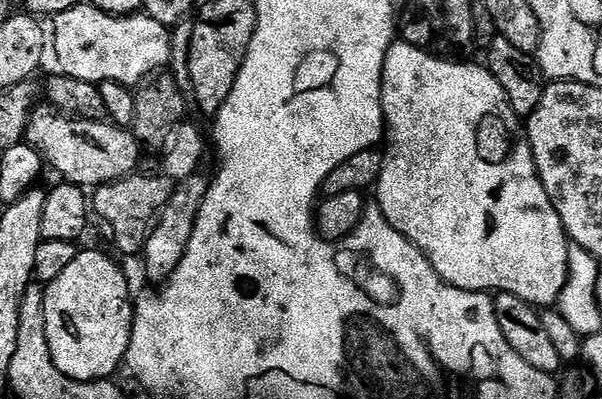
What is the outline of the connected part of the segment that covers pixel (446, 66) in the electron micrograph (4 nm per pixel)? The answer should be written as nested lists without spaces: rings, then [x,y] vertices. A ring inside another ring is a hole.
[[[396,39],[393,40],[384,60],[382,107],[384,108],[386,144],[382,149],[384,162],[380,178],[374,186],[375,204],[390,223],[390,227],[403,235],[411,245],[416,246],[420,254],[434,267],[436,274],[448,285],[459,289],[469,289],[475,293],[495,291],[518,295],[518,299],[530,303],[533,307],[555,306],[562,289],[566,287],[567,251],[570,242],[564,231],[562,219],[558,219],[558,211],[554,211],[554,203],[550,203],[550,195],[546,195],[546,187],[542,187],[542,179],[536,170],[534,155],[522,119],[516,114],[514,107],[510,107],[510,99],[506,99],[506,91],[502,91],[498,79],[494,79],[492,72],[483,64],[459,65],[456,61],[443,61],[442,58],[435,57],[434,54],[428,52],[432,51]]]

